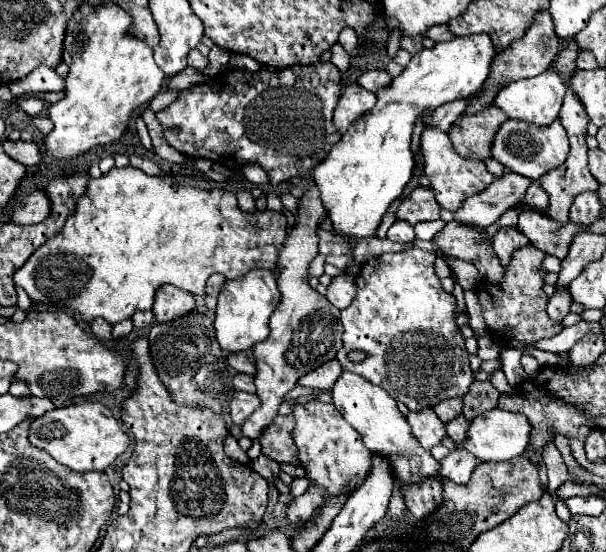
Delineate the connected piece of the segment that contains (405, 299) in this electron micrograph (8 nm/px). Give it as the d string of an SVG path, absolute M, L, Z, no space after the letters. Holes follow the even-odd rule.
M411 248L405 252L381 254L367 260L355 278L355 300L345 310L341 310L341 324L345 328L345 334L343 346L337 352L337 360L341 362L343 370L355 372L367 378L371 384L381 386L389 396L401 400L413 412L433 408L447 398L465 396L473 382L469 354L465 352L465 340L459 332L459 326L455 324L455 296L447 294L441 288L441 280L433 272L433 260L437 256L435 252ZM353 350L365 350L369 356L363 362L355 364L347 358L347 354Z

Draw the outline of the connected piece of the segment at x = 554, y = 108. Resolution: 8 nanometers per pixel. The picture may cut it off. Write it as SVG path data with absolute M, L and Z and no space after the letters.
M543 72L535 78L525 78L525 80L517 80L509 86L505 86L497 98L495 98L495 106L499 106L509 118L513 120L523 120L527 124L535 124L535 126L549 126L551 122L555 122L559 118L559 108L563 104L563 96L565 96L567 88L563 84L563 78L557 76L557 72Z

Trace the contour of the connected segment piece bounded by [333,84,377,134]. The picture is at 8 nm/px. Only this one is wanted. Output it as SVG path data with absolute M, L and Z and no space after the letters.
M349 84L349 86L343 90L343 94L341 94L341 98L339 98L339 104L337 104L337 108L335 108L333 122L335 122L337 130L343 134L355 118L359 118L361 114L369 112L369 110L375 106L375 100L377 100L377 98L375 98L373 92L365 90L365 88L359 86L359 84Z

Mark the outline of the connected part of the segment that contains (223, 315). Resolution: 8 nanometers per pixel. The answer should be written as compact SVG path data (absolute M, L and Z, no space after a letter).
M251 270L247 276L237 280L225 280L215 310L215 336L227 354L253 348L253 344L269 336L269 316L279 304L279 290L271 270Z

